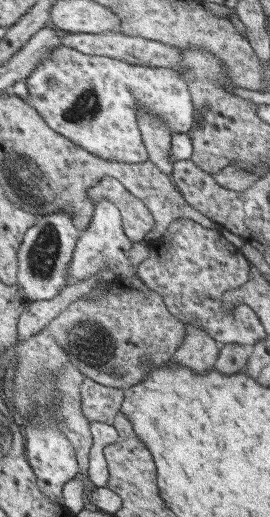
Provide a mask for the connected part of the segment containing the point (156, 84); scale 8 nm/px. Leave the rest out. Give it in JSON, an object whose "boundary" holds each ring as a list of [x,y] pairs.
{"boundary":[[[62,45],[47,53],[35,70],[25,79],[28,90],[28,103],[34,107],[46,121],[51,130],[58,131],[72,143],[90,151],[99,158],[113,162],[137,164],[147,162],[150,153],[142,143],[136,123],[136,108],[143,107],[148,113],[157,115],[173,133],[185,133],[193,121],[192,91],[187,80],[177,71],[159,66],[135,66],[122,59],[112,59],[101,55],[82,54],[71,47]]]}

